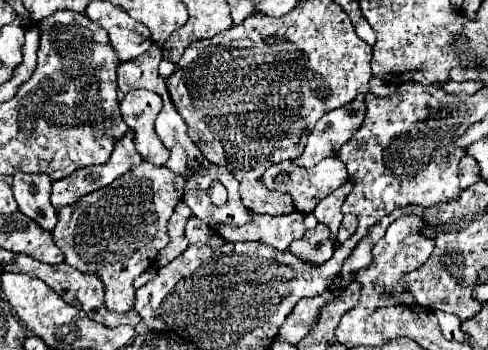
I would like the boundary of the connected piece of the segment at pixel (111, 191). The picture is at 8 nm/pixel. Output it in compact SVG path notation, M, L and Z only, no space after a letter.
M142 163L122 175L112 185L88 193L80 197L74 205L66 205L66 209L58 211L58 223L52 231L54 243L62 249L66 263L80 271L94 271L102 277L106 291L106 307L116 313L126 313L134 307L134 285L132 281L144 273L156 259L158 251L168 243L166 223L174 211L174 205L182 199L184 193L184 177L172 173L168 167L156 167L150 163Z

